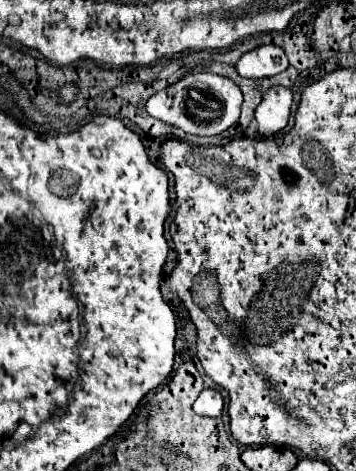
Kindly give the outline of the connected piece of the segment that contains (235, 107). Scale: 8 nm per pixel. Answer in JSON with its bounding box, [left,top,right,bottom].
[146,74,242,136]

